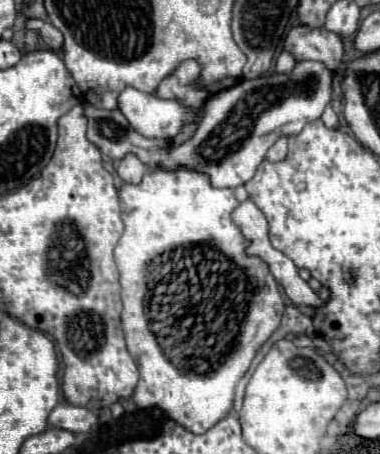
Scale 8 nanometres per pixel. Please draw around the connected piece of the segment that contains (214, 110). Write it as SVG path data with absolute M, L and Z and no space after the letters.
M305 60L305 62L297 62L293 74L289 74L289 76L267 74L267 76L261 76L255 80L241 80L237 86L231 86L229 90L221 90L207 98L205 118L201 118L195 134L179 146L175 146L171 140L153 140L153 138L145 138L145 136L137 134L129 126L129 122L121 114L121 110L101 110L101 108L89 106L85 102L85 114L89 118L87 138L95 146L99 146L101 154L105 154L113 160L121 160L127 154L135 154L149 170L161 168L165 172L175 172L179 168L185 168L185 170L207 174L215 188L235 188L235 186L245 184L249 178L253 178L253 174L255 174L257 166L263 162L269 146L279 136L299 134L307 122L321 118L325 106L331 100L331 78L333 78L333 74L325 68L325 64Z

